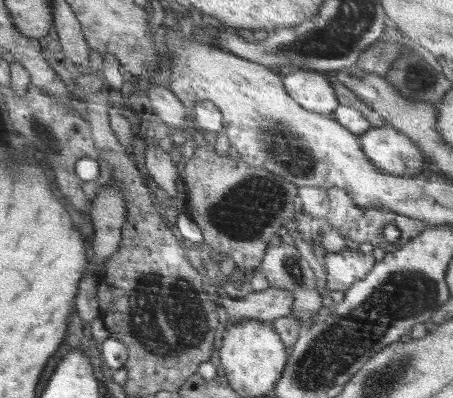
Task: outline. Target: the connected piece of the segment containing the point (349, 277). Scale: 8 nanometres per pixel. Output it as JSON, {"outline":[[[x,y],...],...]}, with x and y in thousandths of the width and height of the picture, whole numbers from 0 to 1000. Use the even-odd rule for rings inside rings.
{"outline":[[[786,621],[764,623],[748,633],[722,638],[713,646],[722,671],[720,729],[762,734],[775,716],[784,714],[819,683],[830,666],[821,636],[804,638]]]}

